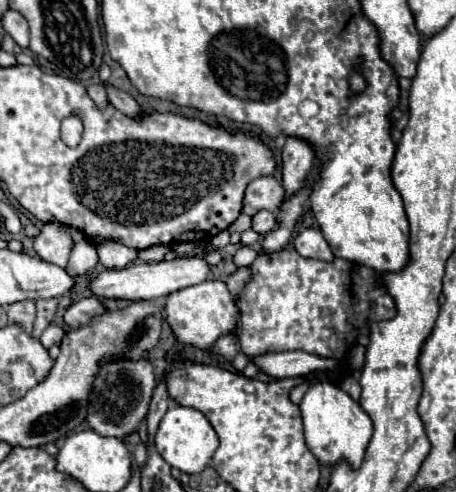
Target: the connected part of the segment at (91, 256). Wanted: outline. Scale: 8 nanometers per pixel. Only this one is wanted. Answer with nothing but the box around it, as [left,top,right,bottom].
[65,240,99,276]

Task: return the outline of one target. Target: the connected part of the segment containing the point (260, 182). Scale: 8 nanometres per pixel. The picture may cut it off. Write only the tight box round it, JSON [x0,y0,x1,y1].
[243,176,283,216]

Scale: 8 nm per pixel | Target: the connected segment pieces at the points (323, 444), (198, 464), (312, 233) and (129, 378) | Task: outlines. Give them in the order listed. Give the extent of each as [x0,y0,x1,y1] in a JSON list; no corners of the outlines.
[[301,382,371,466],[155,404,219,474],[295,228,335,262],[87,358,153,438]]

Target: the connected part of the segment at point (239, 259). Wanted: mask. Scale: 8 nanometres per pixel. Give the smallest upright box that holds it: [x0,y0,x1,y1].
[235,248,257,266]

